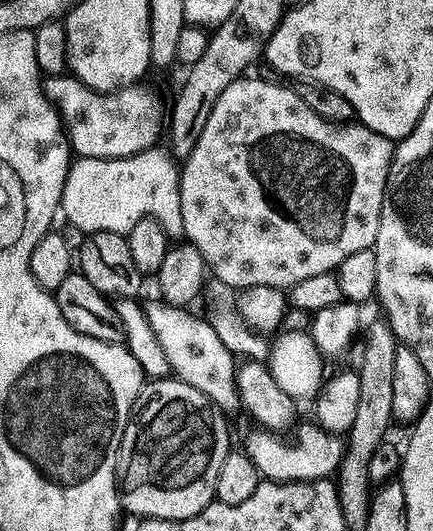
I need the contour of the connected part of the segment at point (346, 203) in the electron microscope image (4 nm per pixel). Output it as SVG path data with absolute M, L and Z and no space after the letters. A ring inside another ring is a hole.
M249 77L236 78L231 84L227 84L227 88L223 88L219 100L215 100L215 108L211 108L211 116L207 116L207 124L203 124L203 132L199 132L195 148L180 167L184 237L188 245L195 247L203 256L208 273L224 284L234 288L255 285L292 288L299 284L299 280L307 280L307 276L336 271L337 267L343 264L343 260L347 260L347 256L368 250L375 244L395 142L394 139L384 138L379 132L362 126L356 120L328 122L298 96L292 85L280 86L279 83L268 82L265 78Z

